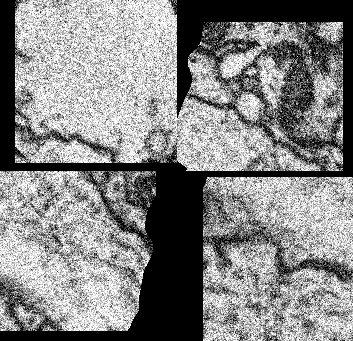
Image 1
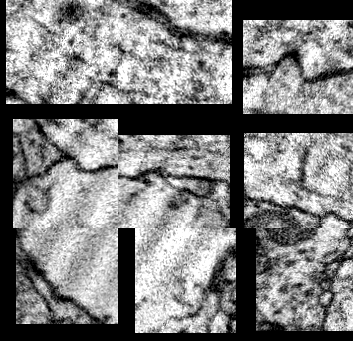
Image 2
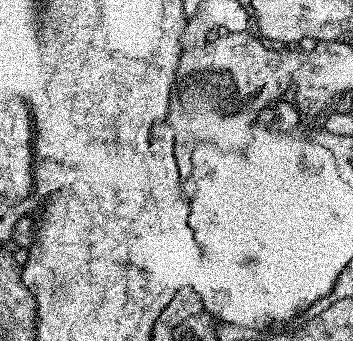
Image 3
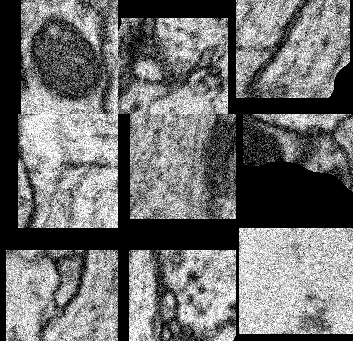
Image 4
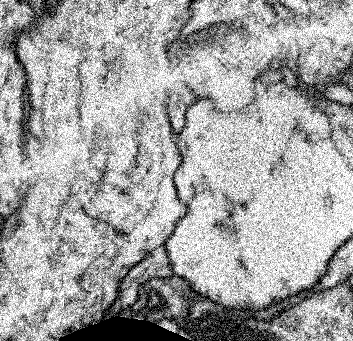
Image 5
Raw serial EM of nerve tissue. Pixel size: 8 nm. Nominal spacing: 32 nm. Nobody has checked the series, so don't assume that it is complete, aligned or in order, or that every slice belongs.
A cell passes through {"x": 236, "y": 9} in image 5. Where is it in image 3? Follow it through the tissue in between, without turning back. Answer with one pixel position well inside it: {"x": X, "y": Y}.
{"x": 213, "y": 91}

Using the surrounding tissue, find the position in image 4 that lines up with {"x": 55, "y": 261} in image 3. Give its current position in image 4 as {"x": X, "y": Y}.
{"x": 141, "y": 328}

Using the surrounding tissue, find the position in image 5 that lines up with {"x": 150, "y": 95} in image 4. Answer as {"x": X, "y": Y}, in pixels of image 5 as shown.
{"x": 332, "y": 113}

